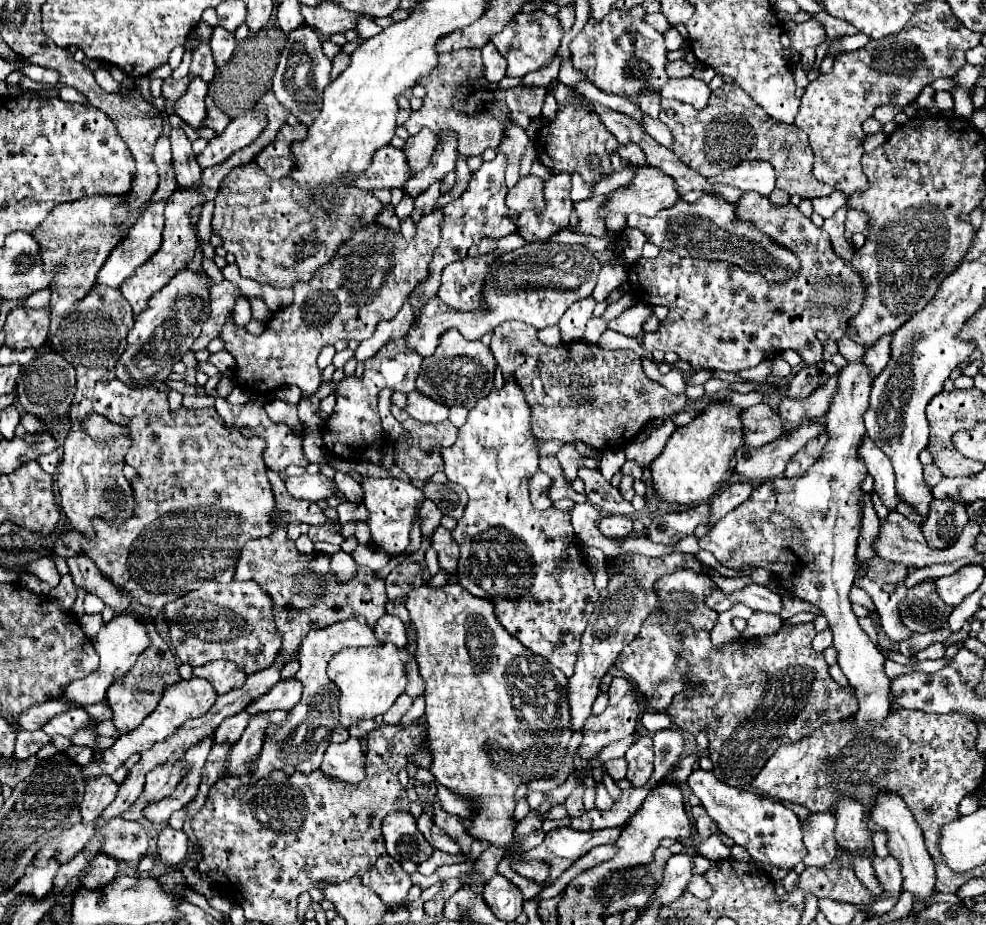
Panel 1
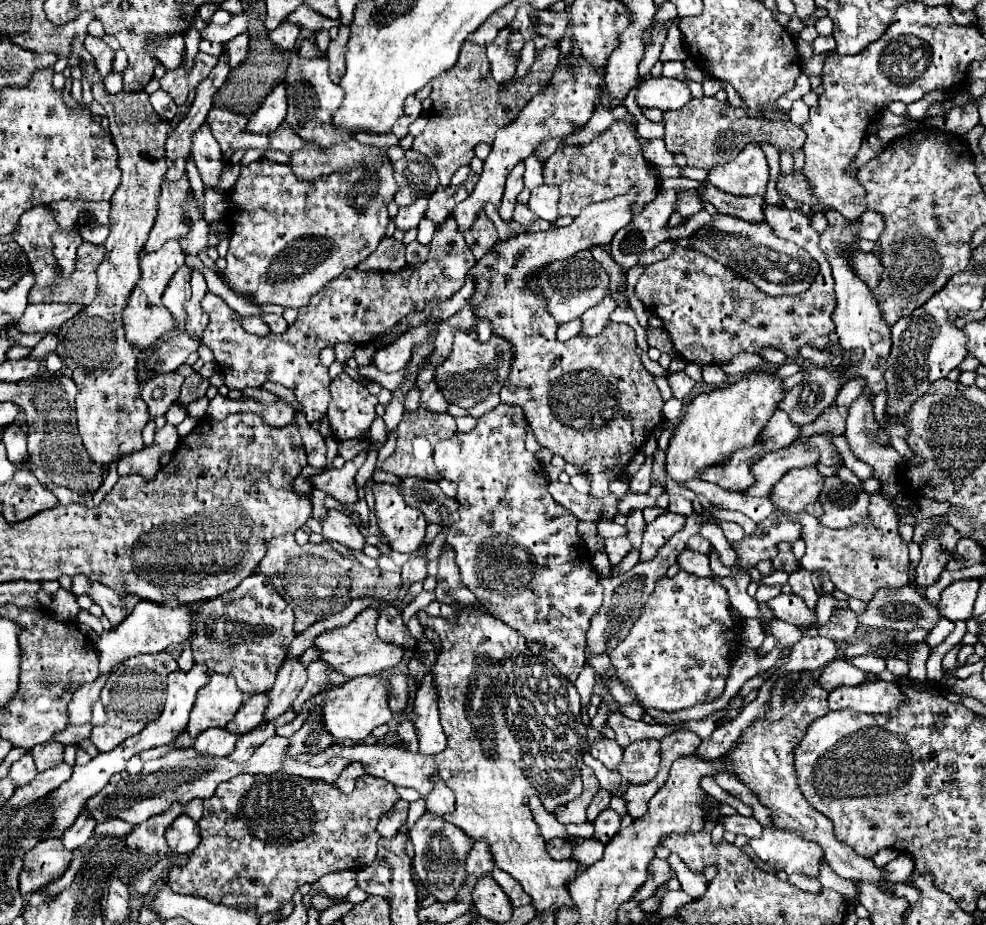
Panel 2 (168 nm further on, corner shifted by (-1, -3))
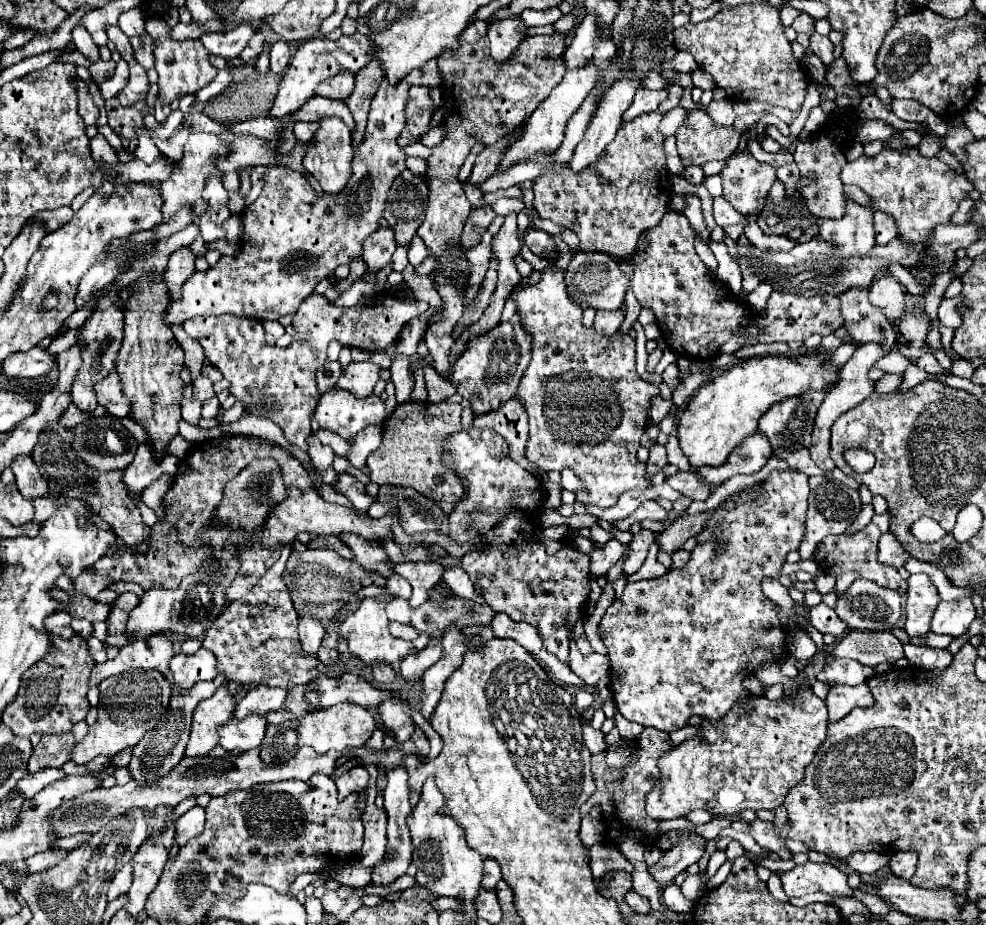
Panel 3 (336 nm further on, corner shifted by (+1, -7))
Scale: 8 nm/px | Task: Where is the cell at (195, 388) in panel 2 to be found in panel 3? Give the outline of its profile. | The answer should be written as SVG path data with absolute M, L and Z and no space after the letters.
M199 376L199 380L195 380L193 384L193 398L195 400L209 400L215 396L215 390L213 390L213 382L205 376Z

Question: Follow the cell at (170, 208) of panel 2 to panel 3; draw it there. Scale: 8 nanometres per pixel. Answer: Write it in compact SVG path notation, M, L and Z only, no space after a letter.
M193 132L189 134L189 140L185 144L185 156L181 162L175 164L173 174L169 180L161 182L161 194L163 194L163 206L161 206L161 214L167 220L167 216L173 216L179 208L191 204L191 208L195 208L195 218L199 218L203 214L203 210L207 208L207 202L203 200L201 192L205 188L205 180L207 176L223 176L223 172L217 170L215 160L217 158L225 158L229 156L229 148L225 144L219 142L219 138L215 134L203 134L203 132Z

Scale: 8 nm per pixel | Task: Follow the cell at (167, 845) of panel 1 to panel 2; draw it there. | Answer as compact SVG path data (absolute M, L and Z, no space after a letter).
M179 816L175 822L165 830L165 840L169 844L169 850L175 854L191 852L199 844L199 832L197 832L197 822L193 822L189 816Z

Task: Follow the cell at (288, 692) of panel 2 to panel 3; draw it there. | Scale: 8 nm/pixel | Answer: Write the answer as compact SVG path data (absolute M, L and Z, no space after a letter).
M301 616L299 640L301 640L301 648L305 654L315 654L321 646L323 636L325 636L325 628L321 620L317 620L315 616Z

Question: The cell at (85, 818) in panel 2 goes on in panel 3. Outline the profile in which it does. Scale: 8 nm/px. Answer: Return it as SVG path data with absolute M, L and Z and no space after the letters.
M53 850L53 852L41 852L41 854L35 854L31 858L25 860L27 864L27 872L29 874L35 874L35 872L41 872L53 864L57 864L59 860L63 860L63 856L67 856L67 850Z

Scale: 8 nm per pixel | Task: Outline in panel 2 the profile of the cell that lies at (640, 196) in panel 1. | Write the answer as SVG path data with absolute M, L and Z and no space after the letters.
M631 188L627 194L615 196L611 200L593 202L583 208L583 212L565 228L551 228L547 232L527 232L505 242L497 242L475 266L469 270L469 276L475 280L475 292L471 296L473 314L477 320L489 320L491 332L501 336L511 344L513 364L507 382L501 388L501 402L517 404L523 408L529 426L537 442L543 448L549 448L553 454L563 456L569 462L575 462L579 472L591 480L591 496L603 498L609 494L607 486L613 478L623 476L623 468L631 458L641 450L645 438L663 422L663 398L653 380L653 374L641 364L641 358L635 354L635 332L624 323L609 322L603 332L595 337L575 336L569 342L555 340L557 324L549 312L545 312L545 302L533 292L525 292L525 276L537 272L553 260L565 260L579 250L591 250L593 246L607 246L617 230L625 228L633 220L637 188Z

